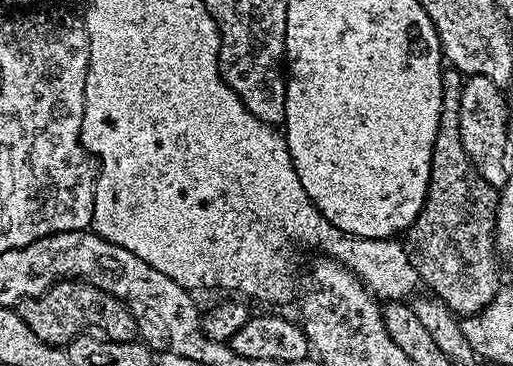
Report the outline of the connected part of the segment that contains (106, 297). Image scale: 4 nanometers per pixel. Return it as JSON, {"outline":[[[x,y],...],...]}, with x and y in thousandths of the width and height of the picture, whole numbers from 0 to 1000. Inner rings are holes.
{"outline":[[[164,760],[113,765],[82,809],[62,809],[45,822],[45,861],[53,891],[84,934],[131,945],[150,918],[187,902],[207,929],[248,934],[269,926],[263,858],[238,820],[193,781],[173,776]]]}

